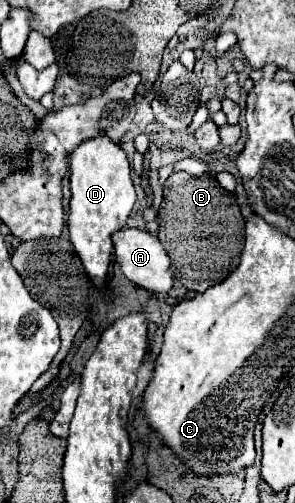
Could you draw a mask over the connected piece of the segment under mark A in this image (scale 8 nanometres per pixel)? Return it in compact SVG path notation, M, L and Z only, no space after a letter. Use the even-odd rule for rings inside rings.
M122 228L118 232L112 234L114 240L114 256L116 262L120 264L122 274L134 282L136 286L142 286L150 292L168 292L172 288L172 272L170 272L170 258L164 250L164 246L160 244L160 240L146 232L146 230L138 230L138 228Z

